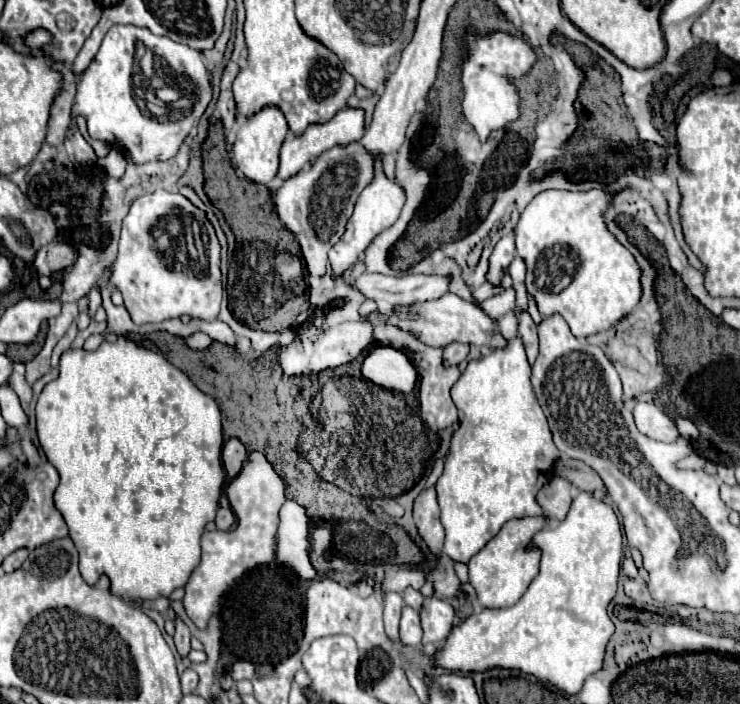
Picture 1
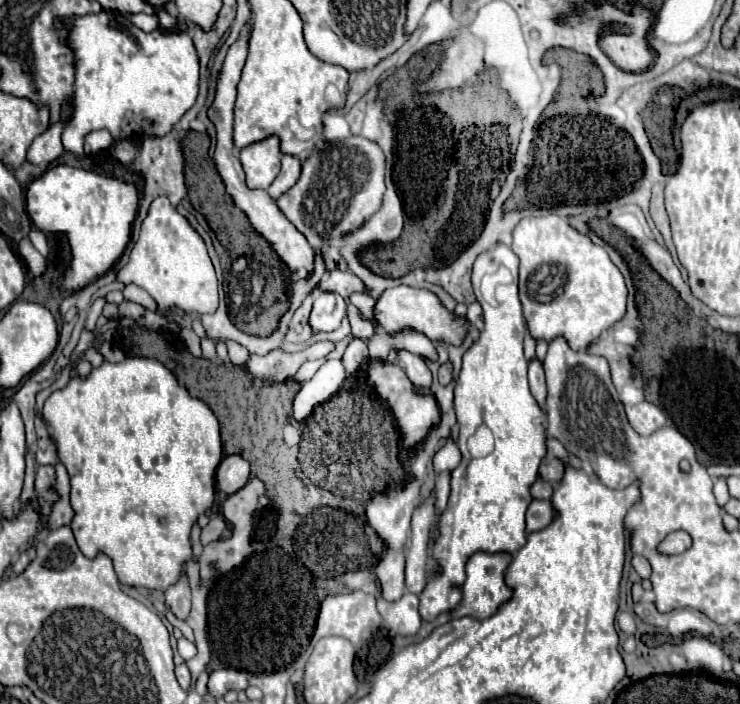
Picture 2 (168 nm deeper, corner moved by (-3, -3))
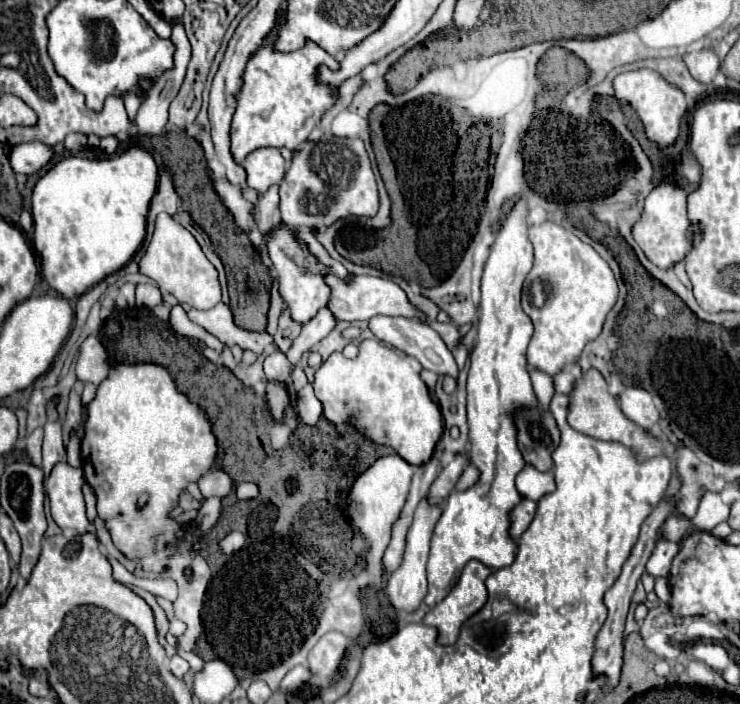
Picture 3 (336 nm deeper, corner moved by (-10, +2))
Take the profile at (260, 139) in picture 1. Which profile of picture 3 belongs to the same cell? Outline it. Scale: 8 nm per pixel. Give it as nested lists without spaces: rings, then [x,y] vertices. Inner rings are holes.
[[[265,147],[251,151],[243,161],[243,167],[247,171],[247,185],[257,193],[265,193],[273,183],[279,183],[283,179],[287,163],[281,157],[279,149]]]

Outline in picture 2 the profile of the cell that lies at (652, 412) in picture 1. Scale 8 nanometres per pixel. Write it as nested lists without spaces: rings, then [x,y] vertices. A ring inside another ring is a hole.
[[[640,402],[640,404],[634,404],[634,406],[626,406],[626,416],[628,416],[630,426],[640,436],[650,436],[652,432],[656,432],[666,422],[666,414],[650,402]]]

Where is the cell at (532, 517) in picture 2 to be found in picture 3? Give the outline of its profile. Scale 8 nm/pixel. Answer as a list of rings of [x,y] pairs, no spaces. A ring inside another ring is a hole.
[[[523,499],[513,511],[511,511],[511,537],[519,539],[519,535],[523,535],[523,531],[527,531],[527,527],[531,525],[535,517],[535,501],[531,499]]]

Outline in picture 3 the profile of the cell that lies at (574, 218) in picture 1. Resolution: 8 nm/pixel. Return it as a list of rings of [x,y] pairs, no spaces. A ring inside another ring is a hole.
[[[545,221],[529,227],[529,239],[535,249],[535,263],[523,285],[523,309],[535,325],[527,349],[531,367],[555,375],[577,361],[583,347],[603,331],[607,313],[619,297],[617,279],[607,261],[569,229]]]

